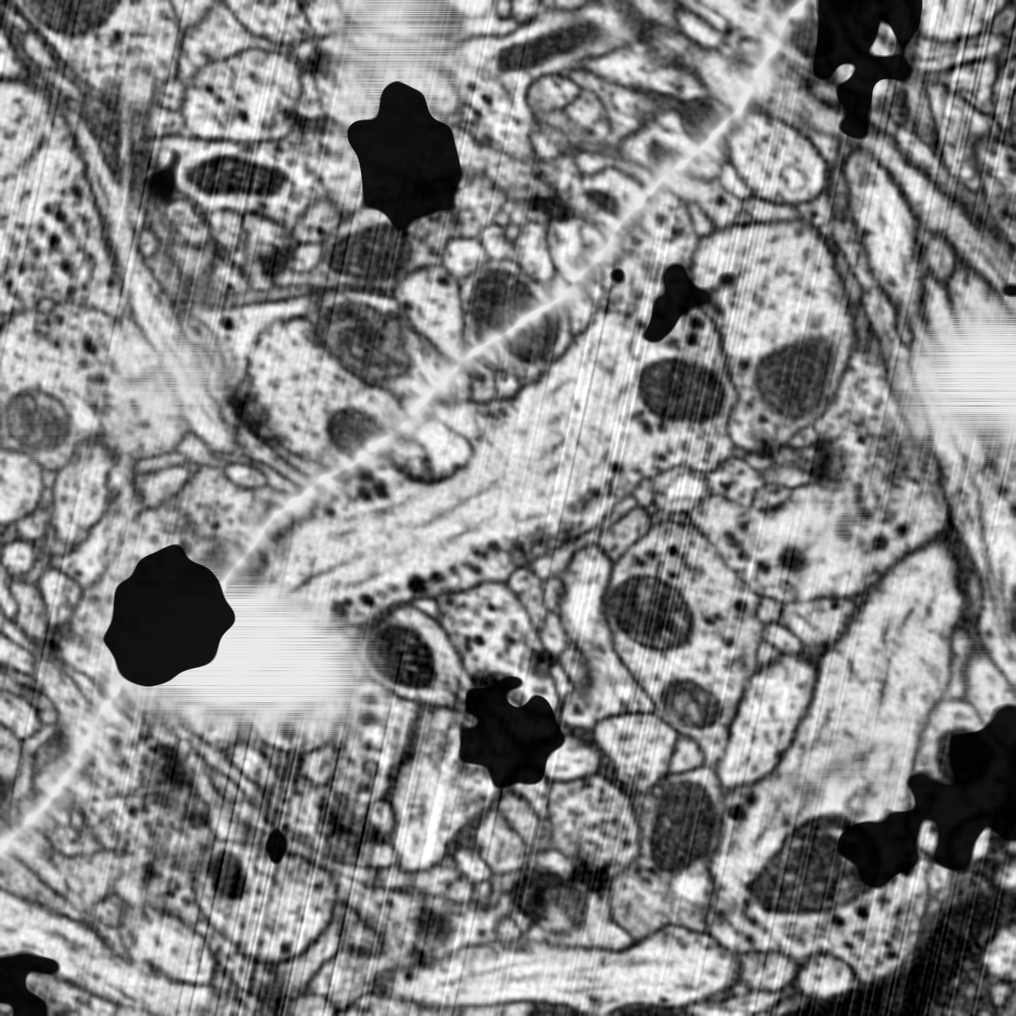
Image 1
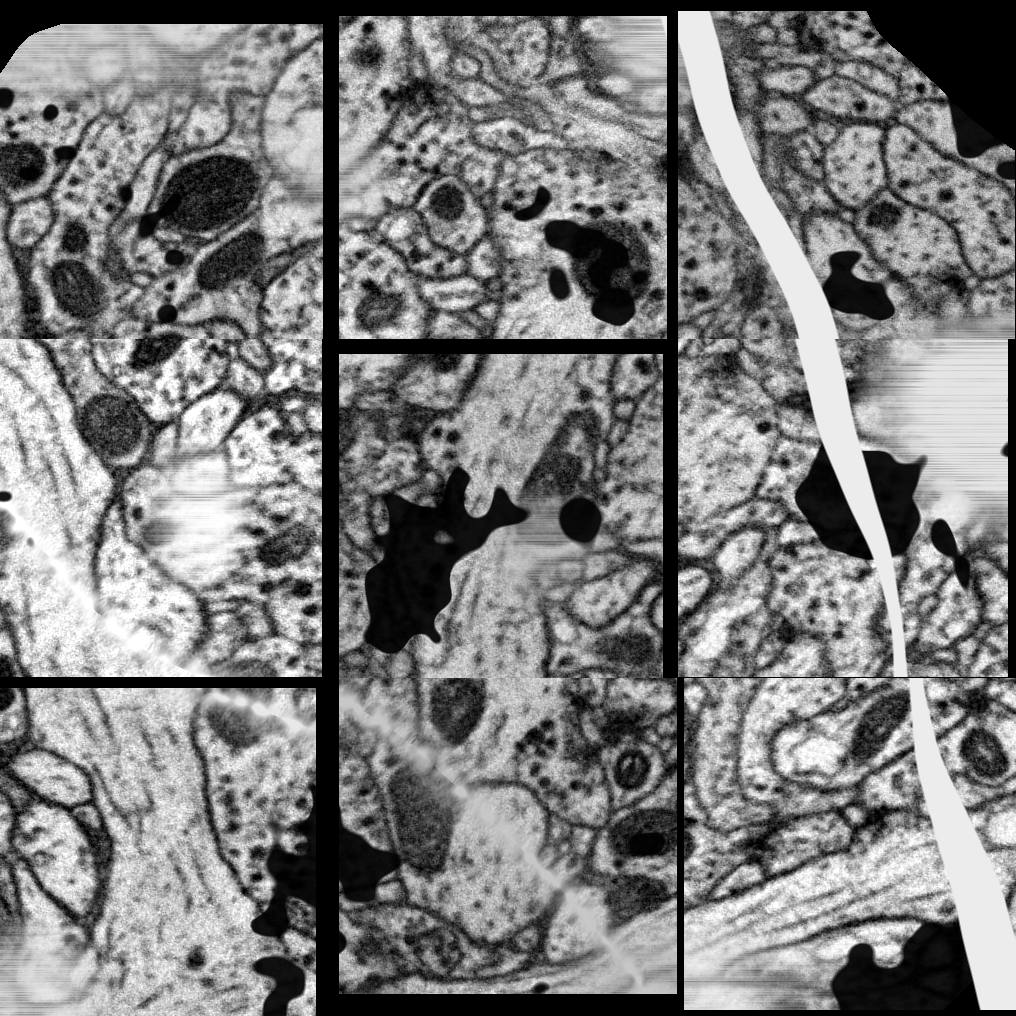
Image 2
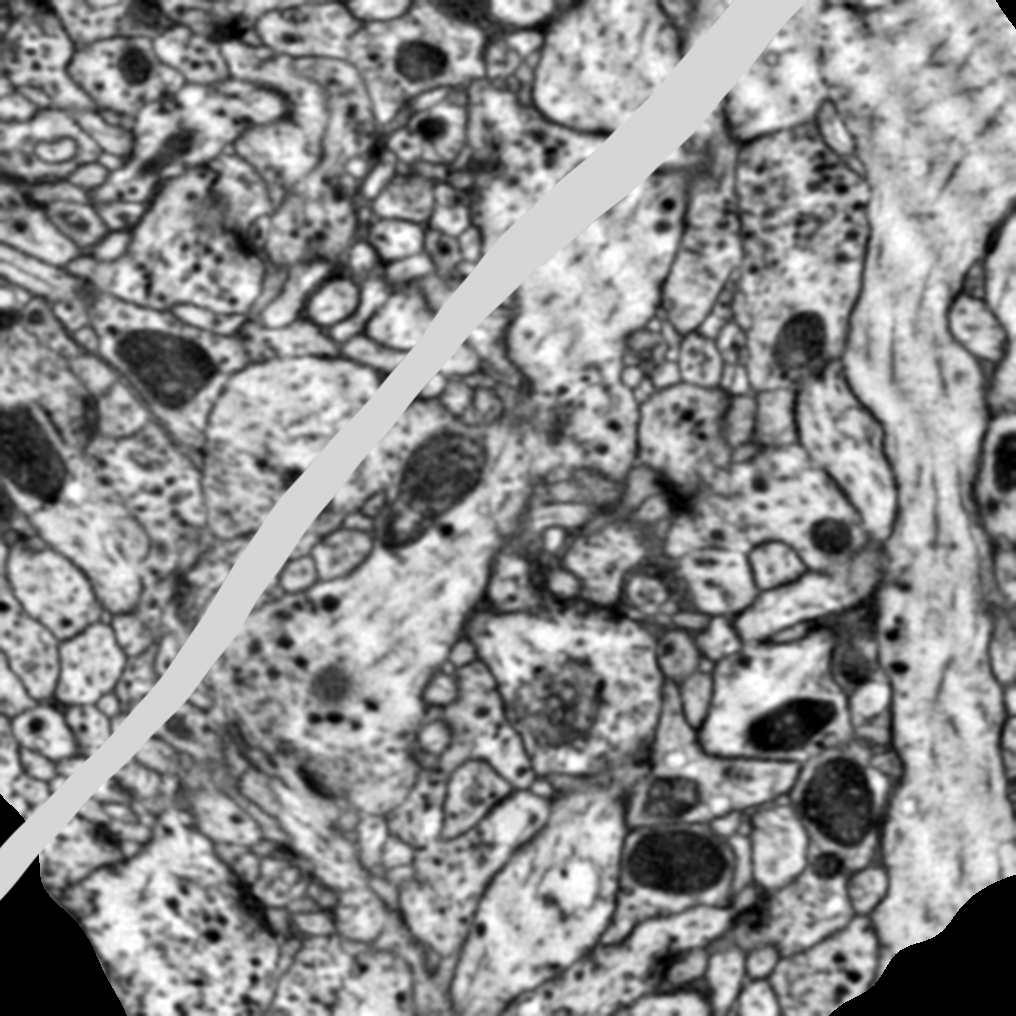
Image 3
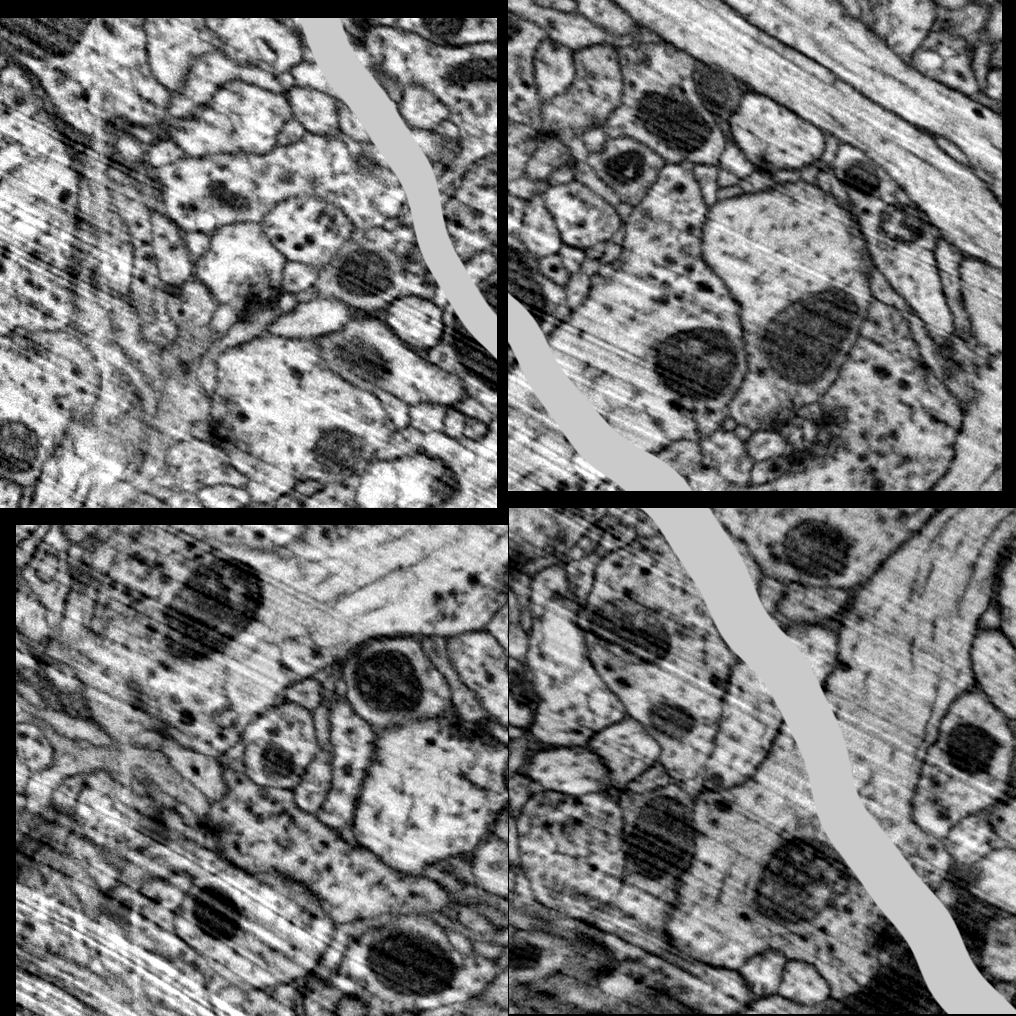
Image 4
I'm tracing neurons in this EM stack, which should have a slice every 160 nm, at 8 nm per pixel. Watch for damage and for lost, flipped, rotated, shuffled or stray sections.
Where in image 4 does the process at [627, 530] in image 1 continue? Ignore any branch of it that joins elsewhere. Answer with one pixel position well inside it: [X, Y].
[581, 573]

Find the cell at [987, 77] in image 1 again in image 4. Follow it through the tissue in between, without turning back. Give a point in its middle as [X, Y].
[944, 57]

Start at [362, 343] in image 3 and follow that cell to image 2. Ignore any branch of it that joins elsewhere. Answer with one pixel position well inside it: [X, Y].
[594, 567]

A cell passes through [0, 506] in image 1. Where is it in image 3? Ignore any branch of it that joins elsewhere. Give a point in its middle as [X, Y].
[92, 663]

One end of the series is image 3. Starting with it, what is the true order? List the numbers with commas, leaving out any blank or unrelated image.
3, 2, 4, 1

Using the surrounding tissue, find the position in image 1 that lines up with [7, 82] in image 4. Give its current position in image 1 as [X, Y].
[34, 57]

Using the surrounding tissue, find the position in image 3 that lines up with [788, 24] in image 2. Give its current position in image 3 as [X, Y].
[130, 850]

